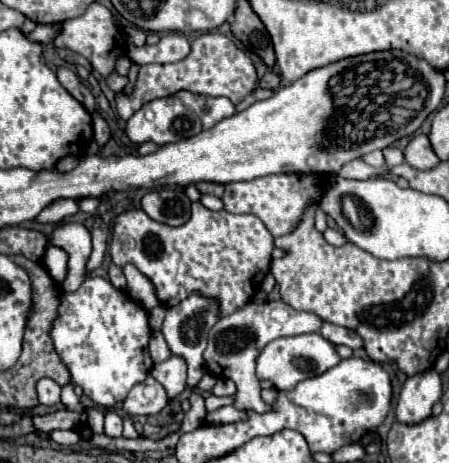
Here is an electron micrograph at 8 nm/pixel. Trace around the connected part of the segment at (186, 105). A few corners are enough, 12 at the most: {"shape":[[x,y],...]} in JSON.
{"shape":[[178,92],[144,104],[134,144],[192,138],[232,116],[228,98]]}

